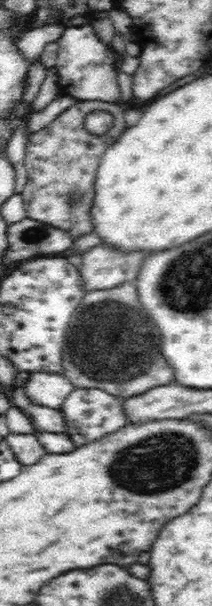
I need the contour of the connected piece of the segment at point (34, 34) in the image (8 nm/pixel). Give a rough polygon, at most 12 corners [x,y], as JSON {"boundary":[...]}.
{"boundary":[[60,21],[29,26],[17,40],[28,68],[64,32]]}

